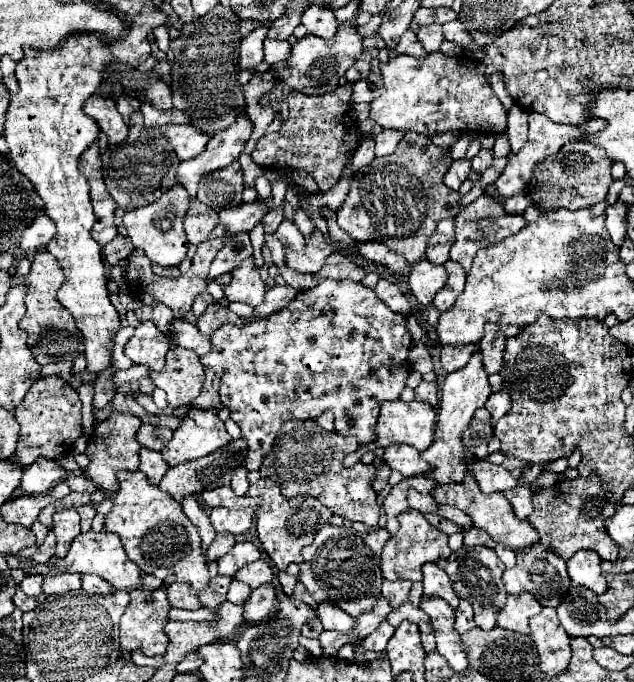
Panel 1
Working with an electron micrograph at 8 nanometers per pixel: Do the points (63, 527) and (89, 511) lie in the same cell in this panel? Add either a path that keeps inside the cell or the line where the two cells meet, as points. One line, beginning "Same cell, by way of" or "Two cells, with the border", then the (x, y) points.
Two cells, with the border (77, 509), (78, 514), (81, 518), (81, 532)

